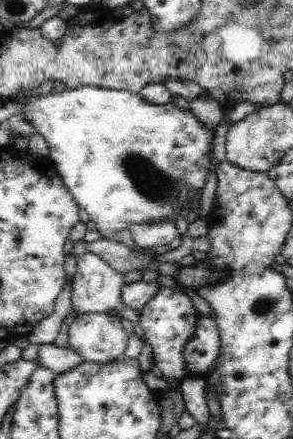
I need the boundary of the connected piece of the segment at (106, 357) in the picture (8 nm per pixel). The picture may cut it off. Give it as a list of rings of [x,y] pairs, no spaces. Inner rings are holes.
[[[109,313],[79,315],[69,326],[67,345],[92,366],[121,360],[129,335],[120,317]]]

